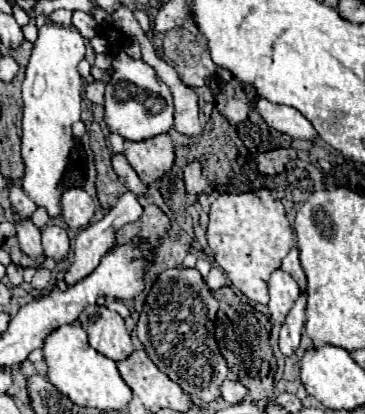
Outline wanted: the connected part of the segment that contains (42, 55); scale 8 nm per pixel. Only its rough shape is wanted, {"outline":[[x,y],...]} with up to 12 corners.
{"outline":[[44,24],[22,82],[22,190],[60,216],[84,38]]}

